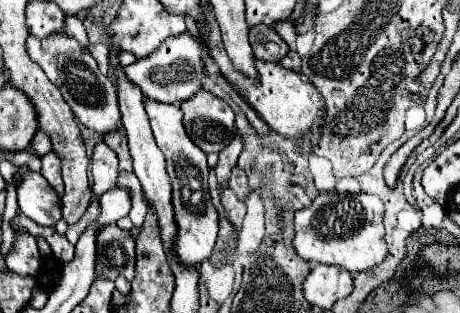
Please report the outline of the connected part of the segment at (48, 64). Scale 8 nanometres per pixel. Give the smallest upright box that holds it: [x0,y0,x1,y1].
[26,34,122,136]

